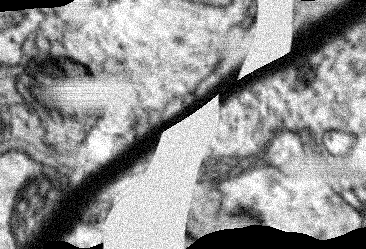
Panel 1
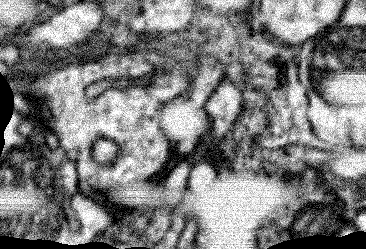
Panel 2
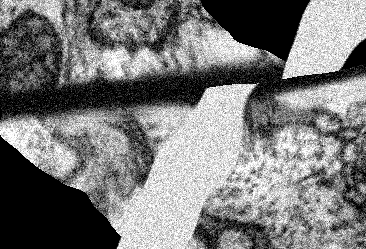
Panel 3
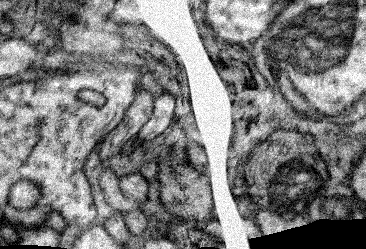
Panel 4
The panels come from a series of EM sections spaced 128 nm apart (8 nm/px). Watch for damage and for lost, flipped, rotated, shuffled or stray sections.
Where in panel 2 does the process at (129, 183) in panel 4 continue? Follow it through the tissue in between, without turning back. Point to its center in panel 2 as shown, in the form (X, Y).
(203, 178)

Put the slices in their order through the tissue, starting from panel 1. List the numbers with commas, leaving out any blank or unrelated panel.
1, 3, 4, 2

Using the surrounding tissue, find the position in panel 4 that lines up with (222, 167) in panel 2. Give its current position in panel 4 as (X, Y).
(154, 189)

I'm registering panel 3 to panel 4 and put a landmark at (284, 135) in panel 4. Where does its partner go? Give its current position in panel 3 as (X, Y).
(125, 16)

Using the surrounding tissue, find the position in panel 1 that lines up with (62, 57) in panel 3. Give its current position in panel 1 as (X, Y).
(70, 173)

